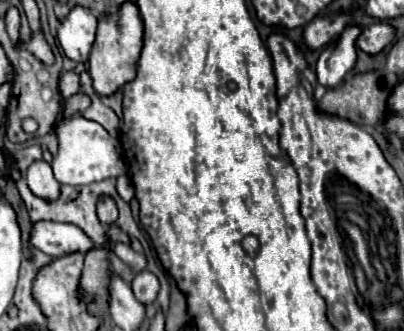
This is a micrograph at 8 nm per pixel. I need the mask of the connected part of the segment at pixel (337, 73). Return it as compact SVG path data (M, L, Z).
M350 25L344 29L344 33L336 39L336 43L326 47L316 63L316 77L318 83L326 89L332 89L344 81L344 75L354 67L356 63L356 37L360 35L360 29L356 25Z

